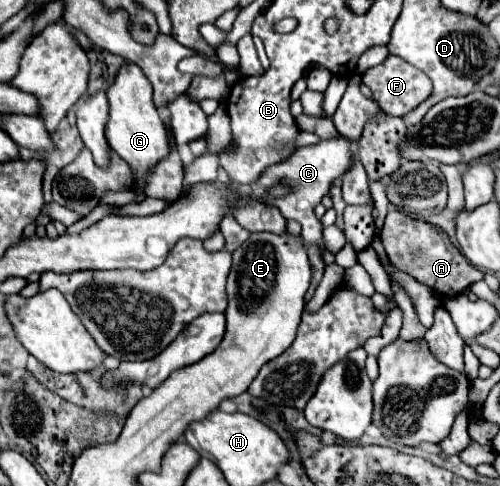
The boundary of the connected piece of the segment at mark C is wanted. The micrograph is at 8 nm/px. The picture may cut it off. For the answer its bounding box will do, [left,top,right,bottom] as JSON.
[250,135,356,247]

